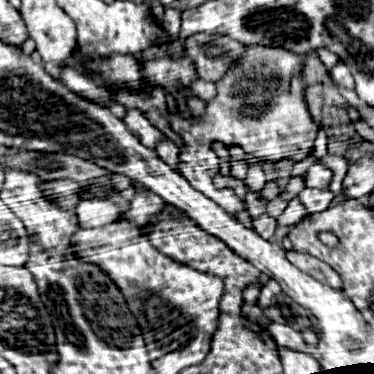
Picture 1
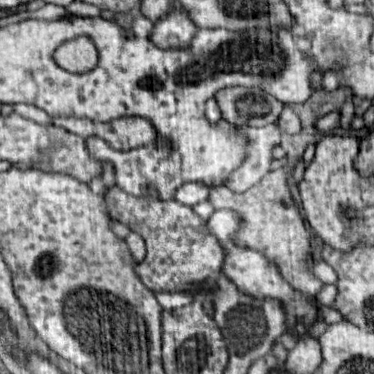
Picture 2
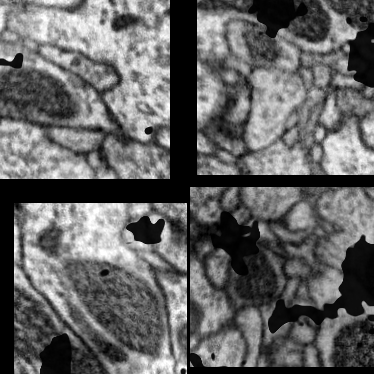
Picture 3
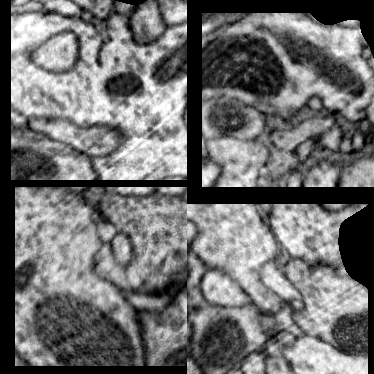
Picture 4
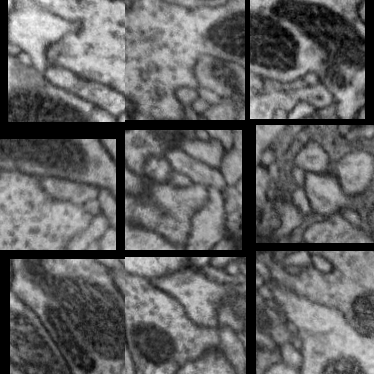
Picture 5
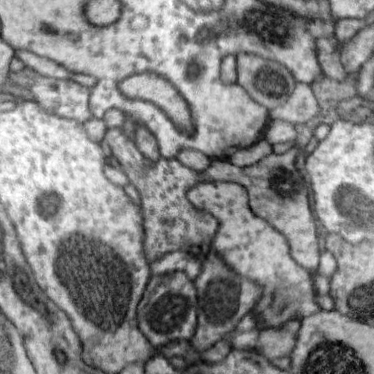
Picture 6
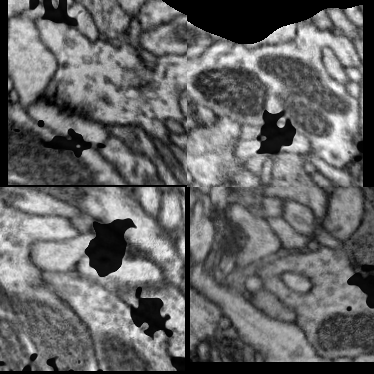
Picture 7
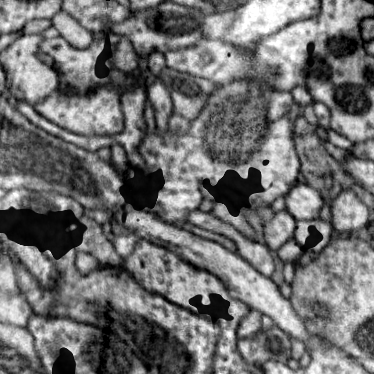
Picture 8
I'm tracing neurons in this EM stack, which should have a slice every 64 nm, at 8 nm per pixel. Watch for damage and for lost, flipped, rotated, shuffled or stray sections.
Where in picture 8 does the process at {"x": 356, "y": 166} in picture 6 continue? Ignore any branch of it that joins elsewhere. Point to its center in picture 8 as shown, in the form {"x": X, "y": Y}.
{"x": 303, "y": 204}

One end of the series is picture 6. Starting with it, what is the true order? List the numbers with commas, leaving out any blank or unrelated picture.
6, 2, 4, 3, 5, 7, 1, 8

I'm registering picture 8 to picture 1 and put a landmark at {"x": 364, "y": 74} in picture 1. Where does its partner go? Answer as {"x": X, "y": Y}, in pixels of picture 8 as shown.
{"x": 344, "y": 109}

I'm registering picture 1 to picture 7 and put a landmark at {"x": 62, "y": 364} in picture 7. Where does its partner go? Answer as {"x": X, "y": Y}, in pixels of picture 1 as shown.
{"x": 111, "y": 341}

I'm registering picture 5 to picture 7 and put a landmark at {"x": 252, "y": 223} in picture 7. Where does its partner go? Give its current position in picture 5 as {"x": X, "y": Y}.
{"x": 279, "y": 203}

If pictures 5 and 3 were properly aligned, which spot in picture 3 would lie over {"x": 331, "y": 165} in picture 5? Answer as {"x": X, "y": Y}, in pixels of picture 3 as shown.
{"x": 349, "y": 130}

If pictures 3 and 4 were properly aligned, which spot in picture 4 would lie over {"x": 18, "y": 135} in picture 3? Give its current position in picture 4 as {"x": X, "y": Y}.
{"x": 22, "y": 203}

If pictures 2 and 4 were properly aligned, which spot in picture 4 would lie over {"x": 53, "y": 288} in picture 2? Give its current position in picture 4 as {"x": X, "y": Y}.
{"x": 32, "y": 296}

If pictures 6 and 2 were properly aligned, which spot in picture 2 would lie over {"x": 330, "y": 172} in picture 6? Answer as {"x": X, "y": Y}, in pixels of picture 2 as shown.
{"x": 321, "y": 184}

